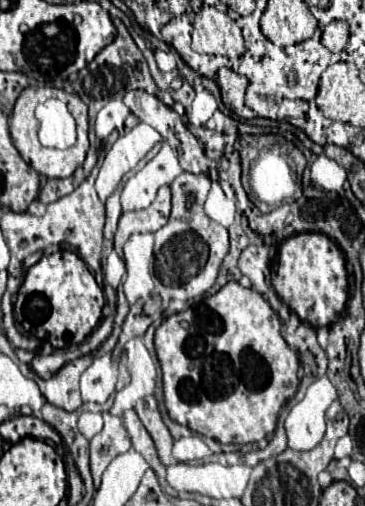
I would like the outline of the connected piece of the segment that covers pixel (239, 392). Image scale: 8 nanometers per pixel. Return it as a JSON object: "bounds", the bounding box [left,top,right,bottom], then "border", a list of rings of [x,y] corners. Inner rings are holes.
{"bounds":[155,281,299,445],"border":[[[237,281],[227,283],[215,295],[203,297],[201,305],[167,317],[155,331],[155,351],[163,371],[165,407],[169,417],[223,445],[259,443],[273,435],[281,407],[299,387],[299,357],[281,337],[279,315],[261,297],[261,293],[241,287]]]}

